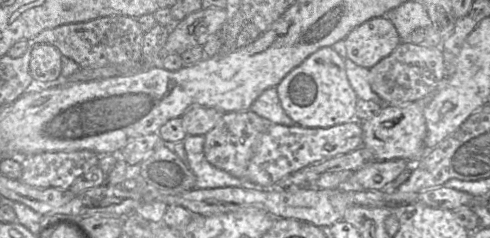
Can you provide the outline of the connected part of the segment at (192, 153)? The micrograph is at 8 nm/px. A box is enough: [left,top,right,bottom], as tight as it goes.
[183,135,271,190]

